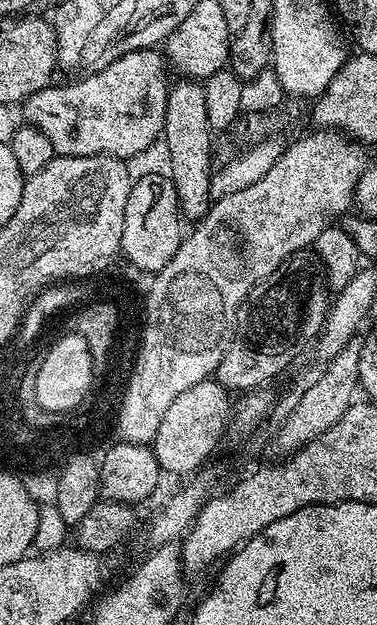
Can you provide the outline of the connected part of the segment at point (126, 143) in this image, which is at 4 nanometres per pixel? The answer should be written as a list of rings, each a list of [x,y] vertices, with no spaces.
[[[150,48],[134,50],[120,60],[108,64],[108,68],[79,77],[82,78],[79,82],[70,82],[67,86],[51,84],[40,92],[28,96],[20,106],[23,116],[26,117],[23,118],[25,125],[43,134],[58,156],[107,154],[112,158],[131,160],[130,158],[136,157],[137,154],[144,153],[154,141],[159,141],[168,93],[168,83],[166,84],[166,78],[162,75],[163,59],[154,58],[154,53],[155,51]]]

